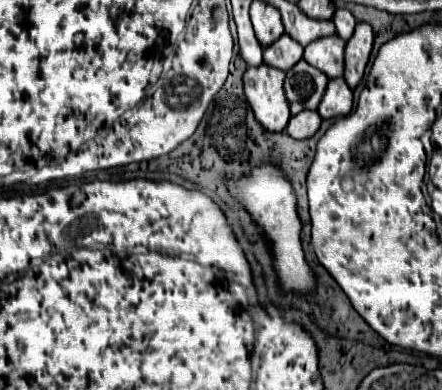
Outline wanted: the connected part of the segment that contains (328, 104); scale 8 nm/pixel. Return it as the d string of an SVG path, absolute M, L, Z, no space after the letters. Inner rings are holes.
M332 78L328 82L328 88L322 96L322 102L318 106L320 116L332 118L332 116L344 116L352 110L352 90L346 84L344 78Z

